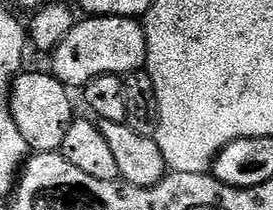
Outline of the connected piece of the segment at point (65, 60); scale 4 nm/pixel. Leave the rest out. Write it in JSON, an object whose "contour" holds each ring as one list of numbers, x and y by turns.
{"contour":[[89,16,78,21,77,26,67,32,67,40,53,51,51,73,65,86,84,88,88,82,95,80,95,76,124,76,132,70,142,69,148,57,145,27,138,19]]}

